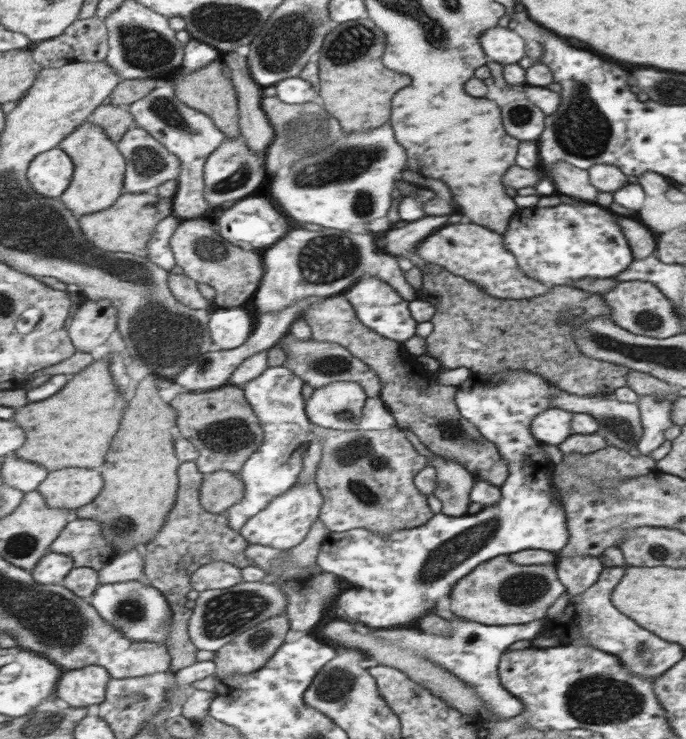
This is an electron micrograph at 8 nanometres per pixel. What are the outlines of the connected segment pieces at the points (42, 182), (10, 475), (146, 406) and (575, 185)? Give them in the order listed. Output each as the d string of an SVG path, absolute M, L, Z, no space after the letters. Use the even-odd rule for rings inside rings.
M61 146L41 154L32 162L29 170L34 188L50 198L62 197L75 180L75 160Z
M16 454L9 455L4 459L3 477L9 485L23 490L26 494L39 490L40 485L47 480L50 470Z
M153 373L142 380L135 397L130 401L120 438L116 440L112 458L108 458L104 466L104 476L108 482L104 496L99 494L92 505L74 511L75 517L79 519L104 522L104 533L110 542L114 542L118 556L134 551L139 544L148 544L150 540L156 539L164 531L168 518L179 502L179 470L183 462L174 446L177 432L172 432L179 429L179 411L173 406L173 401L165 402L159 397L160 389L156 385L158 378L160 376ZM106 468L116 468L116 472L106 472Z
M560 162L560 166L552 170L552 178L556 182L556 188L566 196L574 196L574 198L588 200L588 202L594 202L598 196L598 190L588 180L588 172L572 164Z

